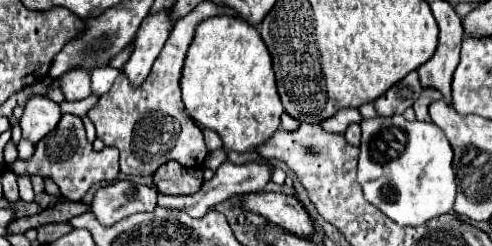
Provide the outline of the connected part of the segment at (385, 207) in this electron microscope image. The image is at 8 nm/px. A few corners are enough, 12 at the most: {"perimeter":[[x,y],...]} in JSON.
{"perimeter":[[434,122],[362,124],[358,182],[400,226],[448,214],[452,148]]}

